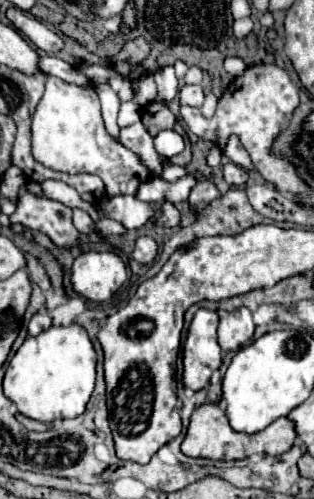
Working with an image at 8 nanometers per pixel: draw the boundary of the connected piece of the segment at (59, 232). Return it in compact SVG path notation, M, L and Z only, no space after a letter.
M26 184L20 186L22 188L22 200L18 200L18 208L22 208L22 224L24 226L34 226L38 222L38 232L50 236L54 240L54 244L58 248L72 248L78 244L78 236L80 232L74 228L72 224L72 210L68 206L64 206L62 202L56 202L56 200L48 200L44 196L34 196L26 190Z

